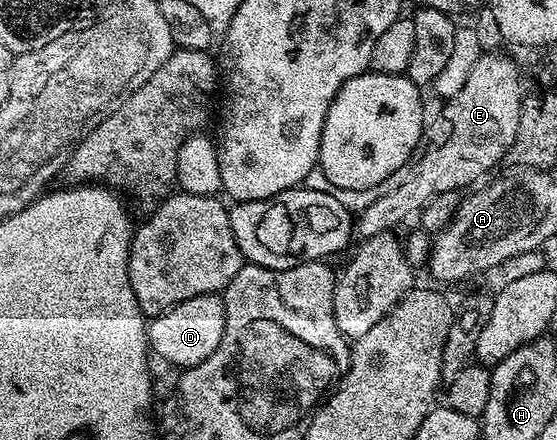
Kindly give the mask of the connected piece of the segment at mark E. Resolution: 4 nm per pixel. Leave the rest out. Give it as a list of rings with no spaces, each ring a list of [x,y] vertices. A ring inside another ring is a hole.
[[[488,50],[474,62],[466,83],[458,94],[447,97],[435,119],[427,125],[426,139],[422,144],[422,151],[415,157],[411,165],[410,178],[398,190],[391,191],[386,197],[380,198],[370,206],[359,209],[358,219],[354,228],[361,237],[367,238],[374,234],[382,234],[399,229],[399,224],[407,216],[415,217],[421,208],[426,207],[439,192],[454,192],[467,189],[475,185],[479,176],[487,177],[492,167],[503,156],[507,157],[512,150],[512,143],[518,134],[518,122],[522,111],[520,104],[520,68],[508,56],[503,56],[503,51]]]

